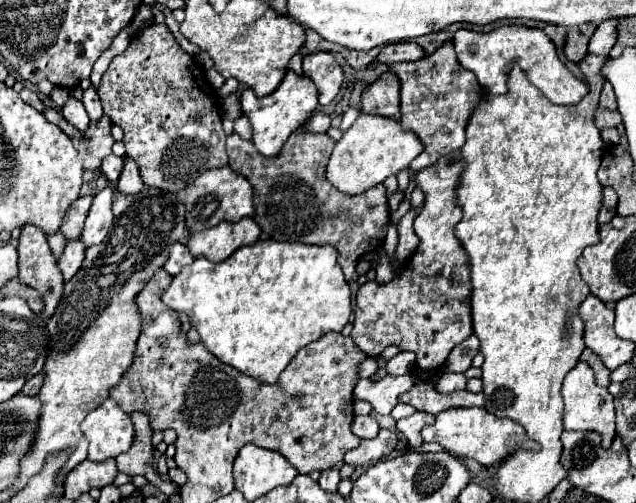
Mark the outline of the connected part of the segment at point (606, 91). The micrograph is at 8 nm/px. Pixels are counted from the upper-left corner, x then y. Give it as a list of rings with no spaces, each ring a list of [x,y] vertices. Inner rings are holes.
[[[608,81],[604,83],[602,97],[600,97],[600,105],[602,105],[602,109],[610,109],[610,111],[614,111],[614,109],[616,109],[616,97],[614,97],[614,89],[612,89],[612,85],[610,85]]]

